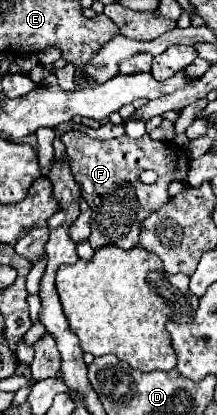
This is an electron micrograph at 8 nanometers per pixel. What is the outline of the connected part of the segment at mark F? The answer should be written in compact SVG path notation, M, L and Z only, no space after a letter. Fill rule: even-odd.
M65 132L61 136L65 144L65 154L69 158L71 172L75 182L81 186L81 196L93 210L91 216L91 236L89 242L93 248L115 244L119 248L133 248L139 240L139 228L147 214L155 212L163 202L167 202L167 184L173 180L183 182L187 178L189 156L184 148L174 142L153 142L149 134L141 138L115 138L98 140L85 132ZM145 170L157 172L155 184L143 184L139 174Z

